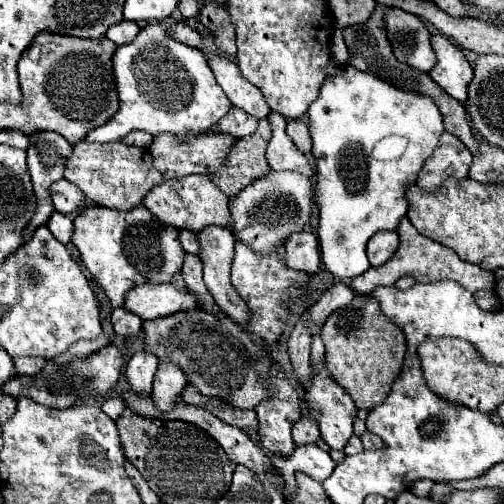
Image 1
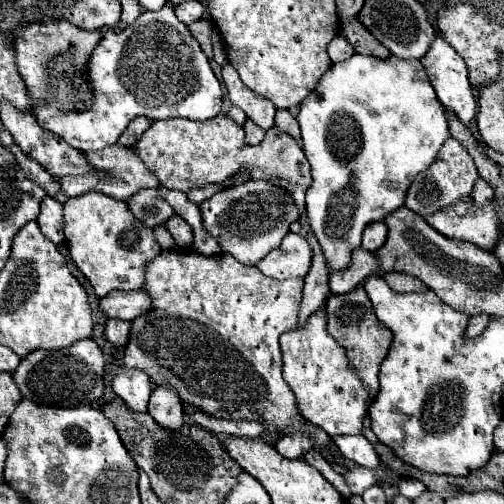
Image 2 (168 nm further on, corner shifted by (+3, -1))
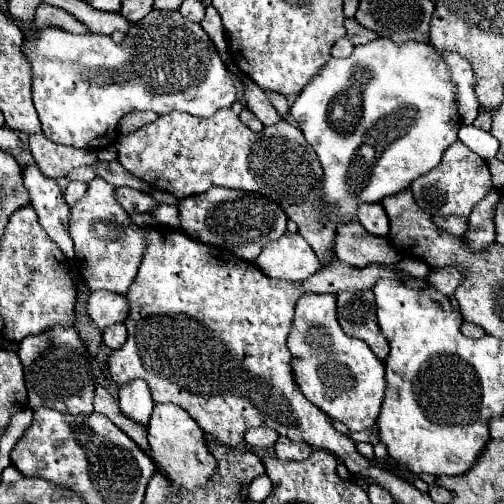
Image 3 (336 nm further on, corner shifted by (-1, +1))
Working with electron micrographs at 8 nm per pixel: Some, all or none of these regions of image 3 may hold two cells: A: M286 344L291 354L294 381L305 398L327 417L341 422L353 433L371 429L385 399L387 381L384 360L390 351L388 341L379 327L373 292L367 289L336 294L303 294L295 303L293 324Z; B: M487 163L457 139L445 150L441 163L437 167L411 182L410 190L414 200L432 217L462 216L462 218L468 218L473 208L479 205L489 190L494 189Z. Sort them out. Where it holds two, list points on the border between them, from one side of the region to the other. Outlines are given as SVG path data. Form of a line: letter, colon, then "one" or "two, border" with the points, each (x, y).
A: two, border (336, 294), (336, 318), (340, 327), (349, 335), (362, 340), (383, 361)
B: one

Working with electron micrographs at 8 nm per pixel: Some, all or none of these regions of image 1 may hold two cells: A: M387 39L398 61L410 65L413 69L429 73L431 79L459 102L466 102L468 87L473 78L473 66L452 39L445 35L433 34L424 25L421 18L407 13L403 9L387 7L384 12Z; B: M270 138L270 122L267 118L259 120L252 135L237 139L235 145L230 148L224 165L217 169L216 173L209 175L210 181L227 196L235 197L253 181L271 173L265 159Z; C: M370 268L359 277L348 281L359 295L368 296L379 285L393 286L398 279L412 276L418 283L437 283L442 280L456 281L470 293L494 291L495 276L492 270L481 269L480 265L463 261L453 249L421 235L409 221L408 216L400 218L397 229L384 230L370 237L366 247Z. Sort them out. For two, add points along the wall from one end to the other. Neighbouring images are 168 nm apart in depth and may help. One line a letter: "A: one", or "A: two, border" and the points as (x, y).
A: two, border (431, 35), (430, 46), (435, 57), (435, 65), (429, 72)
B: one
C: two, border (395, 230), (398, 236), (395, 251), (382, 264), (377, 267), (371, 266)

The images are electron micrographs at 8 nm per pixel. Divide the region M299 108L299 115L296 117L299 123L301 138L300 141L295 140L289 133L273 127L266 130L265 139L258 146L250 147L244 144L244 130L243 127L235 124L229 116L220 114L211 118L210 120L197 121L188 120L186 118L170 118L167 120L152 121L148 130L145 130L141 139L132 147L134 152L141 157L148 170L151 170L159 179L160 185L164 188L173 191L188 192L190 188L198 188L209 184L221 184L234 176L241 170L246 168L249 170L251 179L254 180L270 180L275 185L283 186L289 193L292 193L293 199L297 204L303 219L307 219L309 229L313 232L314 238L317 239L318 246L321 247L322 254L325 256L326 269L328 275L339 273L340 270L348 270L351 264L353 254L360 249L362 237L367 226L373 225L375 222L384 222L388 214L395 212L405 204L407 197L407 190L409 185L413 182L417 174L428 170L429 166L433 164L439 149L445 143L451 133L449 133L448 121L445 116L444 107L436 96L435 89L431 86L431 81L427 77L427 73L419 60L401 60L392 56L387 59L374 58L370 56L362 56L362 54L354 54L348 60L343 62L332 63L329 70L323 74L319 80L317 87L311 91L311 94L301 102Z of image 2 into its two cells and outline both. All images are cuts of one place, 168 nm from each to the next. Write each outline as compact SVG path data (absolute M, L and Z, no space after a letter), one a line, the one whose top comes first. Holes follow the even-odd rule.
M354 54L348 60L343 62L332 63L329 70L323 74L317 87L311 91L311 94L301 102L299 115L296 117L299 123L301 138L300 143L303 147L305 157L309 161L312 184L306 192L306 219L309 223L309 229L313 232L314 238L317 239L318 246L321 247L322 254L325 256L326 269L328 275L339 273L340 270L348 270L351 264L353 254L360 249L362 237L367 226L375 222L384 222L388 214L395 212L405 204L407 190L417 174L428 170L433 164L439 149L445 143L451 133L449 133L448 121L445 116L444 107L436 96L435 89L431 86L431 81L419 60L401 60L392 56L387 59L362 56Z
M224 114L204 121L186 118L152 121L132 149L159 179L161 186L183 193L190 188L221 184L247 167L251 179L270 180L292 193L303 219L306 218L306 192L312 184L309 161L300 141L274 125L266 130L261 144L250 147L244 144L243 127Z

